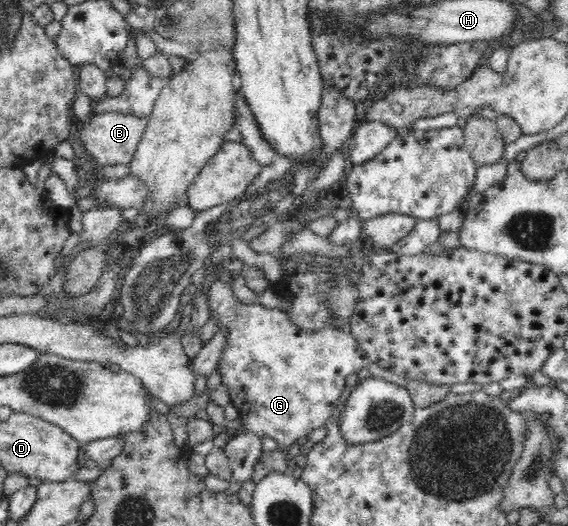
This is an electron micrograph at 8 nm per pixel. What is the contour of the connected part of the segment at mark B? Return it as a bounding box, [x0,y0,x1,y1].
[79,112,148,167]

